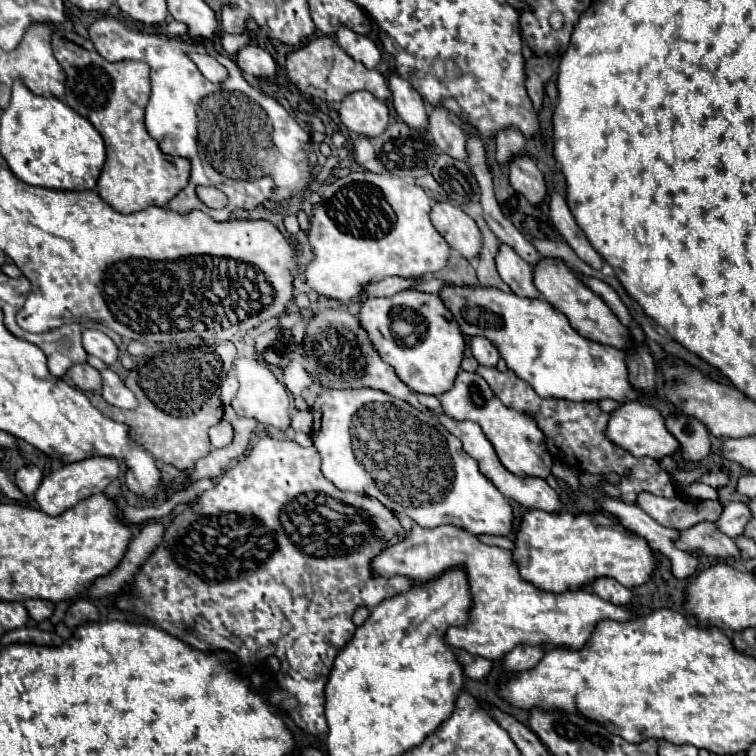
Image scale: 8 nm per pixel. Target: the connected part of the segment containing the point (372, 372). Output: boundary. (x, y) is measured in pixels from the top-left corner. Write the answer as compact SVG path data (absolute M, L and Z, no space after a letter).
M325 307L313 313L313 317L305 325L305 369L311 375L313 383L325 387L325 389L377 389L383 393L389 393L397 399L403 399L411 403L415 409L427 411L413 389L409 389L395 373L395 369L381 361L381 355L377 349L373 349L373 341L369 341L369 335L365 329L361 329L359 317L345 313L345 307Z

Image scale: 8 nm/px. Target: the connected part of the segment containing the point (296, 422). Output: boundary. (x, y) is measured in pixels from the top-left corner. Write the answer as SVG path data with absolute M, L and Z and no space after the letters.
M310 410L296 411L291 421L291 426L295 431L306 434L310 434L312 425L313 418Z

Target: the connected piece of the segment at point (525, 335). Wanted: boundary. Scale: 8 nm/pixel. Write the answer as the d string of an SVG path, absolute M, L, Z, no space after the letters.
M457 285L445 287L439 295L453 311L463 335L483 335L491 339L507 361L507 367L525 379L539 397L569 401L615 399L619 403L641 399L641 393L629 385L625 351L581 337L569 325L567 317L555 311L547 301L517 297L515 293L503 293L491 287Z

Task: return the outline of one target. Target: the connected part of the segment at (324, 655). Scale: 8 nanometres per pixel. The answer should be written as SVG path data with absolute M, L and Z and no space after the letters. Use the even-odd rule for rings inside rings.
M261 435L247 457L243 457L235 467L227 469L213 489L205 491L195 503L191 503L171 521L159 547L137 571L131 591L117 595L115 605L123 611L133 611L149 619L163 631L183 639L195 649L225 649L233 653L239 659L241 671L245 675L249 675L253 671L251 667L257 667L269 655L279 657L281 671L275 675L273 681L267 683L269 701L285 715L289 715L303 731L311 735L323 735L329 731L323 713L325 685L329 681L329 673L333 669L337 653L351 641L357 629L351 615L361 605L373 609L383 599L409 591L413 587L413 581L409 577L377 577L371 569L373 557L377 557L377 553L381 553L389 545L401 541L401 537L405 537L405 529L389 507L381 505L381 501L373 497L341 491L321 473L321 457L315 445L301 447L293 439ZM305 493L325 493L327 497L337 497L347 505L367 511L369 527L325 531L323 537L337 539L309 541L313 545L309 545L307 551L303 547L297 547L281 525L281 511L289 501ZM223 513L237 513L241 519L251 521L229 521L235 515Z

